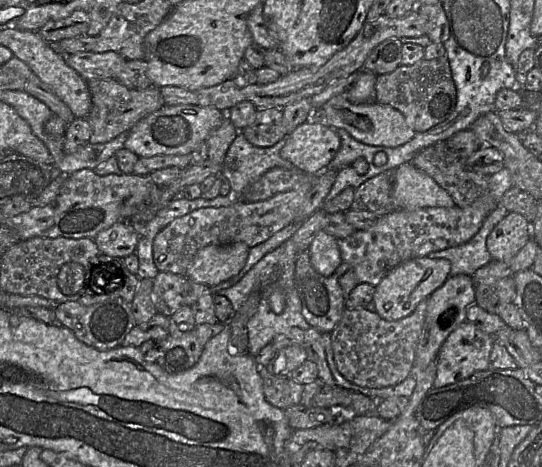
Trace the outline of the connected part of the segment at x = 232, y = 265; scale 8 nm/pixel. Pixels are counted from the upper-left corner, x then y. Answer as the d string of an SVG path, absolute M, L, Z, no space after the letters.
M243 242L206 246L196 253L186 277L210 287L218 285L242 270L249 250L249 246Z

